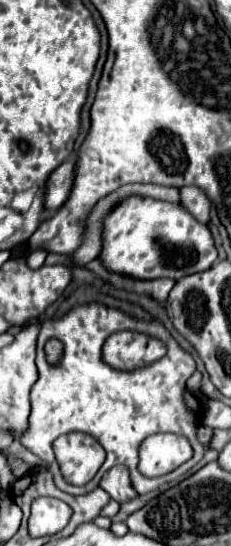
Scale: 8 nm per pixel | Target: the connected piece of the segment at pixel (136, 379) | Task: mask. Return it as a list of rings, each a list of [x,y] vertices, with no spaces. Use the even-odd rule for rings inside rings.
[[[97,301],[75,305],[61,319],[43,321],[43,327],[39,333],[39,345],[37,345],[37,369],[39,369],[39,379],[31,389],[29,427],[19,437],[19,443],[31,453],[35,453],[41,461],[47,463],[49,471],[55,477],[55,485],[61,491],[71,493],[71,495],[87,495],[99,487],[101,478],[111,467],[125,465],[129,469],[133,487],[137,489],[137,493],[143,495],[143,493],[159,489],[165,483],[175,481],[177,477],[187,473],[191,467],[195,467],[203,459],[205,447],[197,439],[197,429],[199,429],[203,411],[201,409],[189,411],[185,403],[187,379],[195,373],[197,365],[193,361],[193,355],[185,351],[171,337],[171,333],[165,329],[165,325],[159,319],[151,319],[151,321],[137,319],[137,317],[127,315],[121,309],[111,309]],[[115,329],[133,329],[133,331],[155,335],[167,343],[167,355],[159,361],[153,361],[133,371],[113,369],[103,359],[103,345]],[[49,339],[57,339],[63,343],[63,355],[59,363],[55,365],[47,363],[47,357],[45,357],[45,343]],[[75,431],[97,439],[97,443],[101,443],[101,447],[107,453],[107,459],[101,465],[99,473],[83,487],[65,483],[65,479],[59,475],[59,467],[57,467],[55,453],[53,453],[53,441],[59,435],[67,435]],[[153,433],[185,435],[193,443],[193,449],[195,449],[193,459],[165,477],[157,477],[157,479],[143,477],[139,471],[135,471],[137,461],[139,461],[137,449],[141,441]]]

